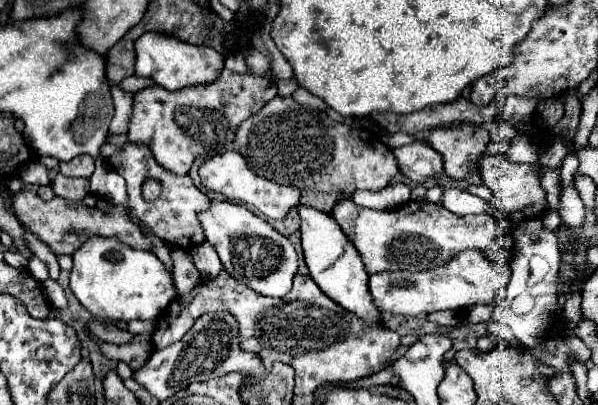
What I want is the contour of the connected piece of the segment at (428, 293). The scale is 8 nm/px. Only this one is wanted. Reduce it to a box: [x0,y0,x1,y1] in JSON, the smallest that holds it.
[370,250,510,316]

